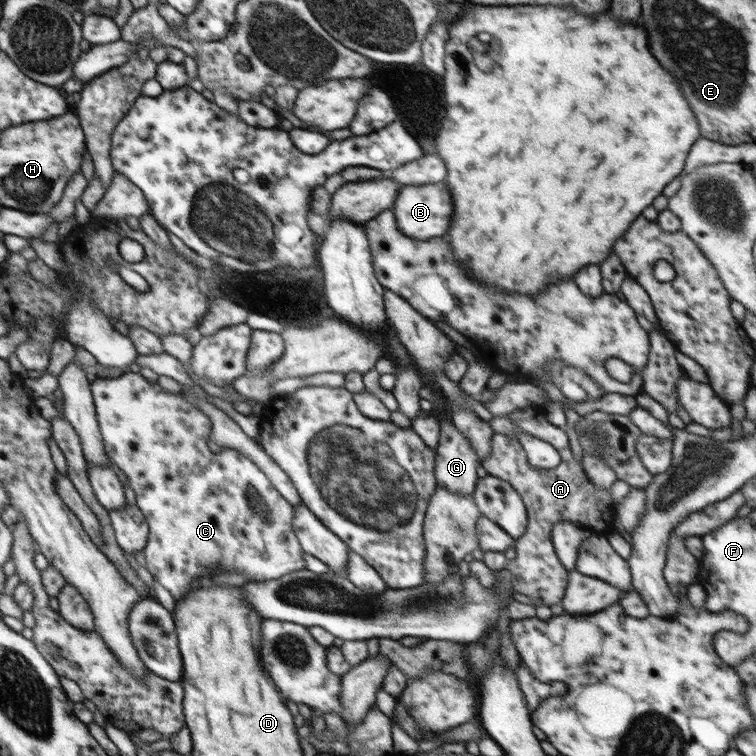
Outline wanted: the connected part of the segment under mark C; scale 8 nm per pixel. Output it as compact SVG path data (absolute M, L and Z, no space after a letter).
M130 371L123 373L119 378L102 379L98 377L91 383L91 394L107 456L127 476L129 485L136 494L136 506L143 512L149 524L148 540L143 548L146 559L145 567L151 572L153 578L168 590L176 600L183 600L187 596L187 592L191 592L203 578L211 578L211 576L216 576L221 572L238 572L238 574L248 576L252 581L264 582L280 578L295 570L306 569L304 551L293 527L295 508L272 486L270 479L264 475L264 472L256 467L254 462L245 458L239 450L224 448L220 452L212 452L209 449L208 441L212 421L207 414L186 402L180 396L181 394L174 395L160 390L157 382L150 383L141 374L134 374Z

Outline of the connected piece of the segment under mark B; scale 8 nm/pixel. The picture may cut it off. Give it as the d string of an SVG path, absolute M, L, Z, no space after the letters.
M444 182L426 184L426 186L404 186L398 192L398 198L391 208L395 214L397 227L414 240L428 240L446 235L448 222L452 218L452 198Z

